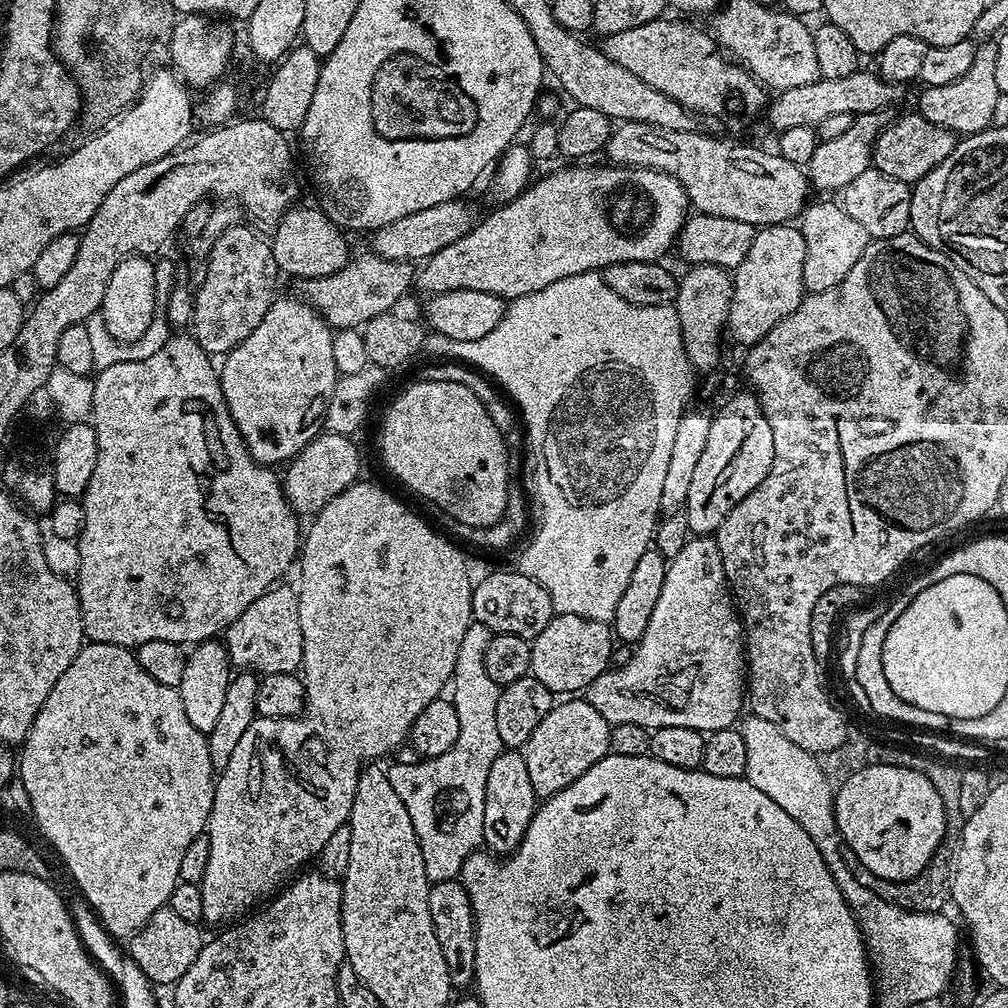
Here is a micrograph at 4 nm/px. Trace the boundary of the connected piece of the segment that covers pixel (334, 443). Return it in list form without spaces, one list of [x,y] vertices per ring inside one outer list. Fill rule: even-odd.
[[[324,430],[321,431],[320,435],[315,436],[300,453],[287,461],[286,467],[283,469],[285,472],[282,472],[282,483],[284,496],[288,500],[288,507],[293,512],[301,517],[305,516],[304,518],[311,518],[322,510],[322,506],[326,506],[326,502],[330,502],[330,498],[338,498],[338,494],[342,494],[342,490],[346,490],[361,479],[360,452],[356,449],[354,441],[356,440],[351,435]]]

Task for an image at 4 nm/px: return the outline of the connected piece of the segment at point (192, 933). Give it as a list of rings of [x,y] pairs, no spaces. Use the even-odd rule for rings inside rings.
[[[165,906],[152,913],[152,917],[130,937],[126,951],[153,986],[174,986],[178,978],[190,970],[194,958],[198,958],[202,950],[205,937],[200,936],[200,930],[197,925],[185,922],[179,914],[174,914],[172,908]]]

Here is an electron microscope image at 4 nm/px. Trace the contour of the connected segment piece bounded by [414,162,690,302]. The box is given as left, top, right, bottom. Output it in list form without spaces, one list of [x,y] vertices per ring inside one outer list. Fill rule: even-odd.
[[[580,162],[575,166],[568,166],[572,168],[560,168],[557,172],[542,177],[541,180],[539,178],[533,179],[524,189],[524,192],[518,194],[518,198],[514,198],[508,204],[493,207],[493,212],[485,220],[483,217],[479,222],[473,224],[466,235],[458,238],[458,242],[450,242],[450,246],[442,246],[442,250],[438,250],[438,254],[434,254],[429,260],[423,261],[421,268],[424,269],[421,272],[419,269],[414,280],[415,287],[417,289],[420,287],[422,291],[428,292],[427,294],[449,292],[450,290],[482,290],[486,294],[501,296],[505,302],[511,302],[526,294],[534,294],[534,290],[542,290],[546,286],[550,286],[550,282],[558,282],[562,278],[570,278],[574,274],[603,270],[614,262],[659,261],[660,255],[671,244],[673,247],[677,243],[680,231],[684,229],[685,219],[690,212],[687,194],[682,190],[682,186],[676,179],[665,172],[659,172],[653,168],[629,168],[627,166],[613,166],[608,162],[603,163],[596,164],[593,168],[587,168],[587,163]]]

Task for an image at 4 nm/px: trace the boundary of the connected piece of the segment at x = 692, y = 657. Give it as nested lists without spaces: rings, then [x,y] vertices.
[[[692,536],[686,546],[682,546],[682,551],[668,561],[662,594],[654,606],[654,614],[650,614],[646,634],[642,634],[632,649],[630,662],[594,678],[582,696],[610,726],[626,722],[634,722],[634,726],[649,730],[662,726],[686,726],[707,734],[733,727],[741,719],[740,707],[746,704],[744,625],[732,599],[726,570],[722,566],[722,550],[718,550],[716,539]]]

